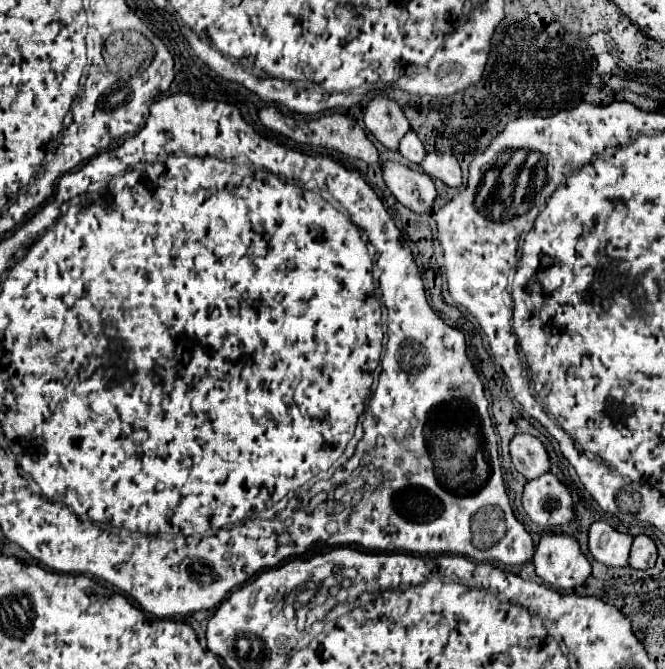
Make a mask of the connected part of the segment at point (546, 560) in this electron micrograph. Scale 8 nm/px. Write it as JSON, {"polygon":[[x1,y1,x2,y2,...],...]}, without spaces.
{"polygon":[[543,533,533,563,543,583,555,589,575,589,591,575,591,563,581,553,577,539,565,533]]}

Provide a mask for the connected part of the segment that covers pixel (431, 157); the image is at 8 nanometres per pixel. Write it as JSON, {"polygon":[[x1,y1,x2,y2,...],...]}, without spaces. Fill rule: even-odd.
{"polygon":[[427,153,423,163,421,163,421,169,431,177,441,179,449,187,459,187,461,185,461,167,459,167,459,163,453,155]]}

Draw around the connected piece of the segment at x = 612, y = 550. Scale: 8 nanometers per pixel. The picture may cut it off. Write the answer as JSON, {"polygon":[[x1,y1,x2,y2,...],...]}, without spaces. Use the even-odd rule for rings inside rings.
{"polygon":[[595,521,589,527,589,551,591,555,609,567,625,567,629,559,633,537,613,529,607,521]]}

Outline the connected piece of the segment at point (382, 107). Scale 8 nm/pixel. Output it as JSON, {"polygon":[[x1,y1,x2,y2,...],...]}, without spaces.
{"polygon":[[373,97,365,107,365,127,387,149,397,149,401,137,411,129,403,109,389,97]]}

